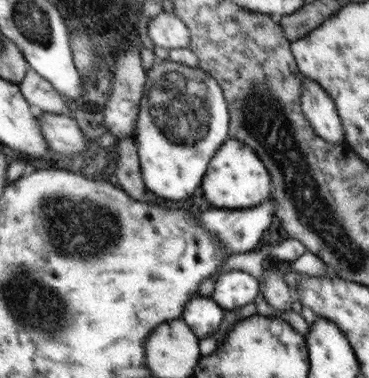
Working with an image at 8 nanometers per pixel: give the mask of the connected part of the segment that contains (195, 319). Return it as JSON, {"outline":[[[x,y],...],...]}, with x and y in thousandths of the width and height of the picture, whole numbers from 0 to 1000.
{"outline":[[[531,780],[501,807],[493,844],[528,889],[547,897],[591,878],[610,823],[572,786]]]}

